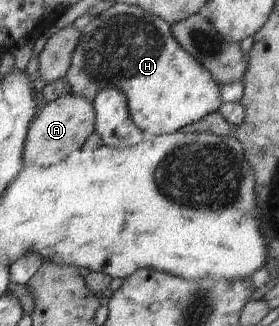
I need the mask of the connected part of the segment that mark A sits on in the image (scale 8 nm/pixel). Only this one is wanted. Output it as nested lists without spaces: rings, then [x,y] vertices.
[[[76,94],[63,95],[49,101],[41,113],[33,118],[28,128],[23,152],[23,168],[33,166],[48,167],[65,160],[72,152],[82,148],[83,143],[94,133],[95,115],[93,103]]]

